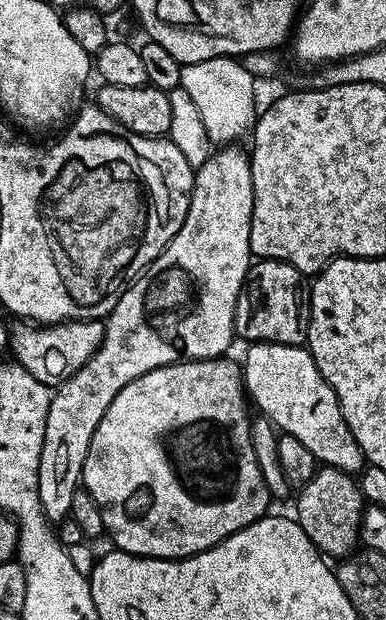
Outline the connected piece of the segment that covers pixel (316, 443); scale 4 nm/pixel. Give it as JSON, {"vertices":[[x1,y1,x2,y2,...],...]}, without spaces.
{"vertices":[[255,342,241,359,243,386,250,403,259,407,258,411,266,416,276,429,284,436,297,438,308,448,320,465,336,468,352,474,362,473,365,467,363,451,357,446,357,438,349,430,345,418,341,414,341,406,337,402,337,394,325,382,321,370,313,362,311,352,305,346,298,344,264,344]]}

